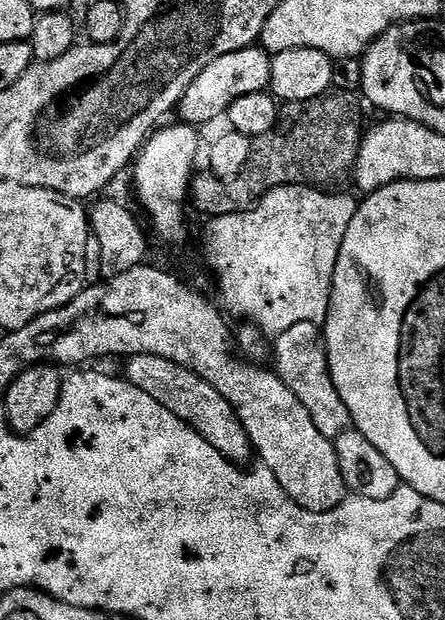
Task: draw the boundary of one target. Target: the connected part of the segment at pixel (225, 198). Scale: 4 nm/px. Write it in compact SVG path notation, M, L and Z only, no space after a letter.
M326 94L324 96L316 96L310 100L290 100L280 105L277 113L277 125L272 128L267 134L256 137L253 140L251 146L251 154L247 158L247 166L243 166L243 170L239 170L239 174L235 174L229 180L218 180L216 176L212 174L194 175L191 181L191 204L198 208L201 212L206 212L206 217L212 218L214 216L230 216L236 212L247 212L253 207L257 201L262 200L271 190L276 188L282 188L283 186L303 186L304 188L317 188L320 192L332 192L334 194L340 193L341 188L345 183L352 181L355 176L355 169L357 167L357 151L361 148L361 142L363 139L363 127L357 121L357 108L348 100L345 96L333 96L334 94Z

